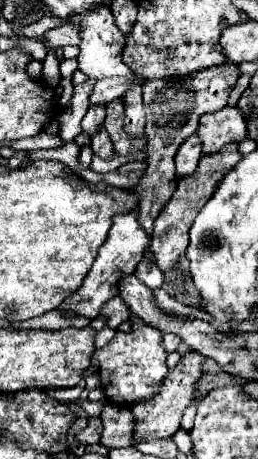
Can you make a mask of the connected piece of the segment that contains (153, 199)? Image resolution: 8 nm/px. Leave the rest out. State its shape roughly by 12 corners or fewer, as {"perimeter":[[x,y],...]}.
{"perimeter":[[224,62],[144,84],[148,168],[138,222],[152,236],[174,156],[240,76]]}

